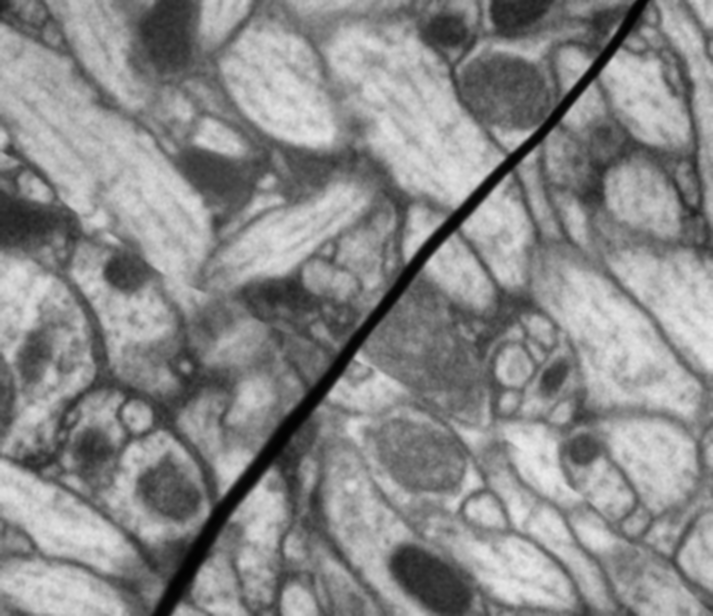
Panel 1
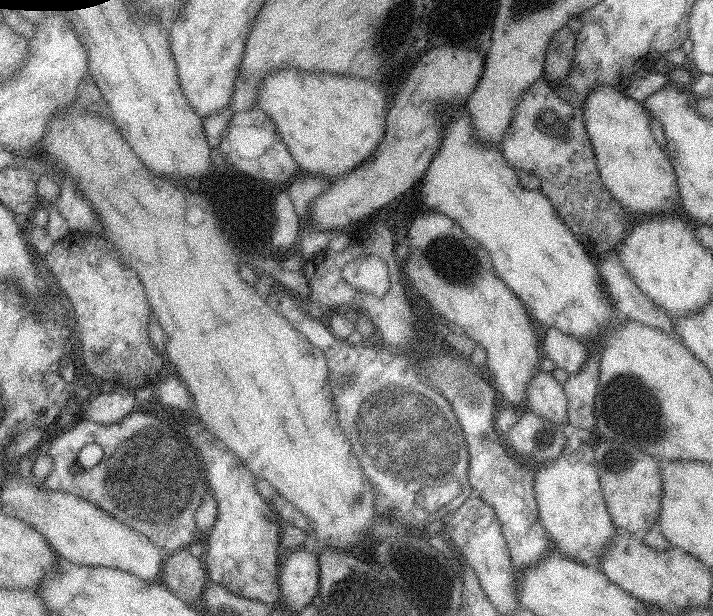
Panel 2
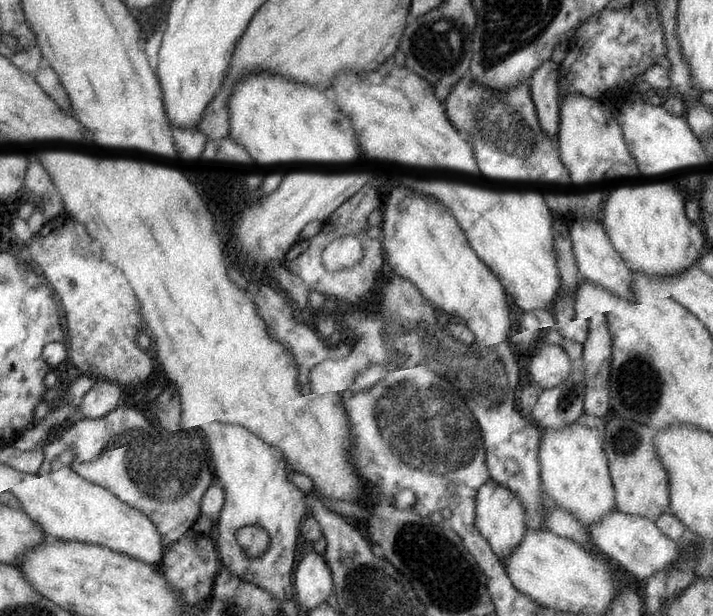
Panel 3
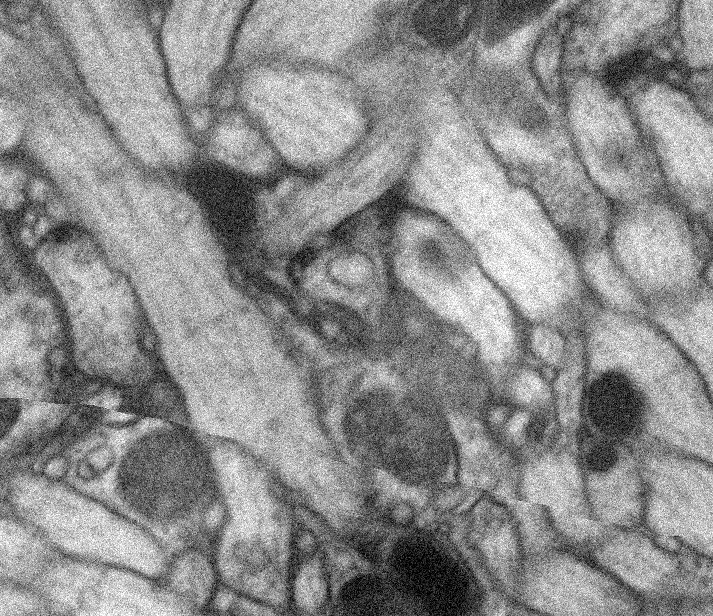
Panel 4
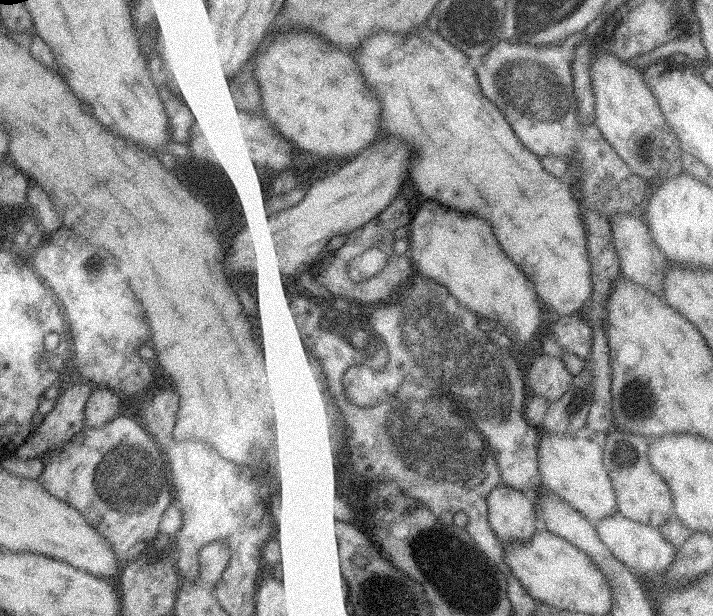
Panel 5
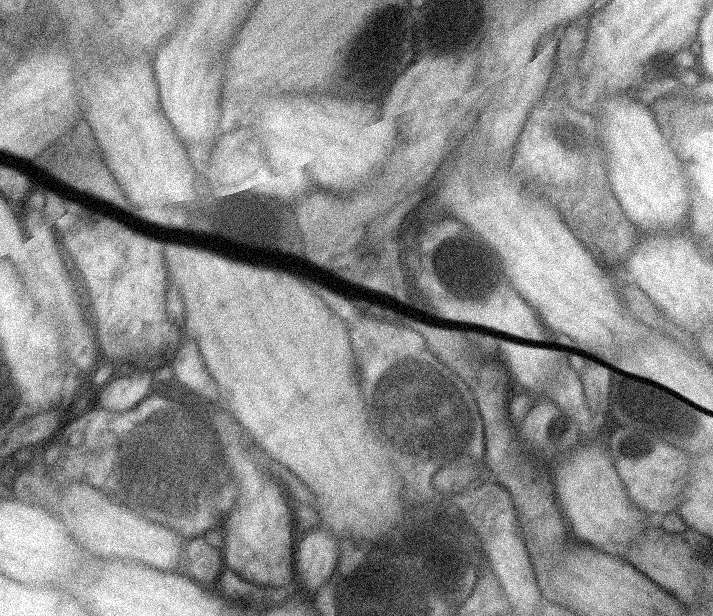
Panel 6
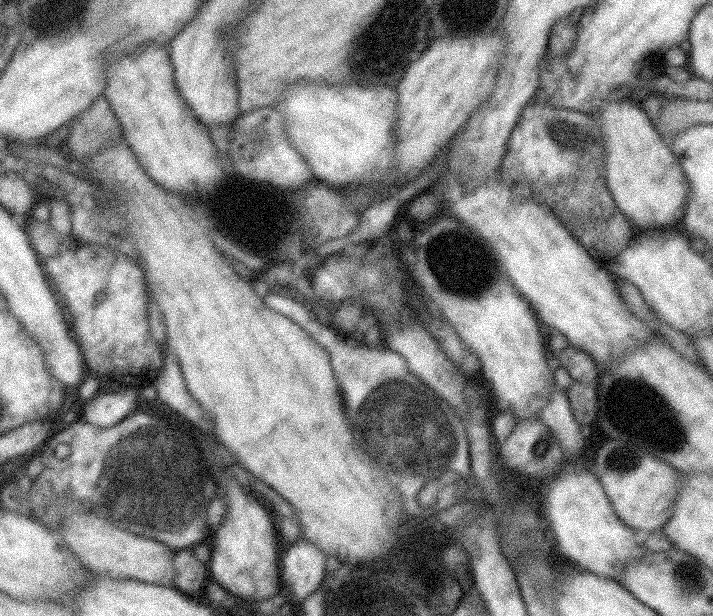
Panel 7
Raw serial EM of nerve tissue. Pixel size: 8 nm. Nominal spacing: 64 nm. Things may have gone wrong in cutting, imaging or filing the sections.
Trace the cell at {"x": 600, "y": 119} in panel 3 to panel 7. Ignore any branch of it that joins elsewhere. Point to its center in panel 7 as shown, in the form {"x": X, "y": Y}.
{"x": 648, "y": 184}

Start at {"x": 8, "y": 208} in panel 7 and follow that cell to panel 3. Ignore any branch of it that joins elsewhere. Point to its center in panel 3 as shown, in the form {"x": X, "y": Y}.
{"x": 0, "y": 168}

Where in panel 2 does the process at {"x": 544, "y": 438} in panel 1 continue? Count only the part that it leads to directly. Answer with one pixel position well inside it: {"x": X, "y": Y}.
{"x": 571, "y": 508}

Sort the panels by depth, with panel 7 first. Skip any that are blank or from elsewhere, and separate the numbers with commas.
7, 6, 2, 4, 3, 5, 1

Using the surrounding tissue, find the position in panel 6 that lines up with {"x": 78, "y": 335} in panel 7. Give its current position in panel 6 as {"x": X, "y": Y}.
{"x": 94, "y": 317}

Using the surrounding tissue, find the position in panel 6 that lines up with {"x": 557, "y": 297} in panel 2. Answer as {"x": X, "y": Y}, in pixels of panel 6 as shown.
{"x": 565, "y": 303}

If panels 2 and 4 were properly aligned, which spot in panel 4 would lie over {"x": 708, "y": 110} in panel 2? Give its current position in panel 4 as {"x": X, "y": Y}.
{"x": 696, "y": 108}

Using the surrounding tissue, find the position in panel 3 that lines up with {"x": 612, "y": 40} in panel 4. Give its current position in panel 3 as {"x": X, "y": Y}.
{"x": 609, "y": 65}

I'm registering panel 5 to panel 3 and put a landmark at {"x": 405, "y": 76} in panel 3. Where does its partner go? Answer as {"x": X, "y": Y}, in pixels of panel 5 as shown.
{"x": 439, "y": 48}

